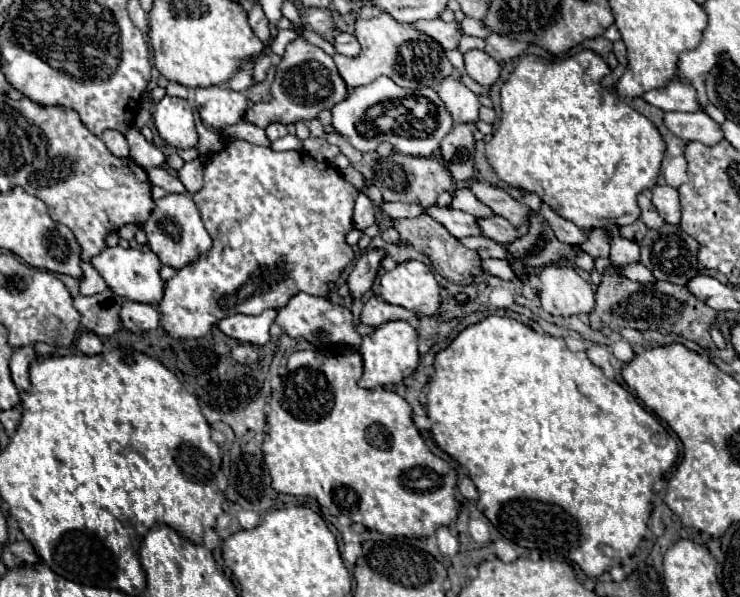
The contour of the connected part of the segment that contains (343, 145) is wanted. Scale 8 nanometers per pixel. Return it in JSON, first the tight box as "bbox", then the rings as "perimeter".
{"bbox":[326,129,452,207],"perimeter":[[[326,129],[326,139],[340,147],[340,151],[352,161],[352,167],[358,169],[368,181],[372,181],[384,195],[384,201],[404,201],[404,203],[418,203],[422,207],[432,207],[436,205],[436,199],[442,191],[452,191],[452,175],[450,171],[434,157],[412,157],[412,155],[402,155],[402,153],[392,153],[388,157],[378,155],[376,151],[362,153],[354,149],[344,137],[334,135]]]}

